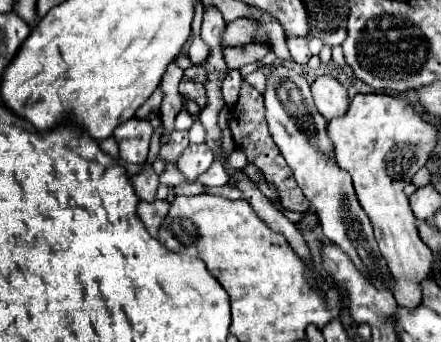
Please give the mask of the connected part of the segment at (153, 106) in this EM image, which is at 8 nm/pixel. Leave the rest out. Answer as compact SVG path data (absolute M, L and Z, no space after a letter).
M156 89L156 93L152 93L148 97L148 101L144 103L135 113L136 117L153 117L148 119L152 124L153 128L157 128L160 125L160 107L162 102L162 93L160 89Z

